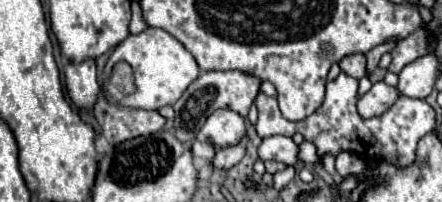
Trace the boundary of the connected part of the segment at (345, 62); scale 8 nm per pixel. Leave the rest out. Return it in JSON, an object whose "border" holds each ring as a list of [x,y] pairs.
{"border":[[[360,53],[348,55],[340,61],[340,69],[342,69],[342,73],[346,73],[354,79],[362,79],[366,75],[366,57]]]}

